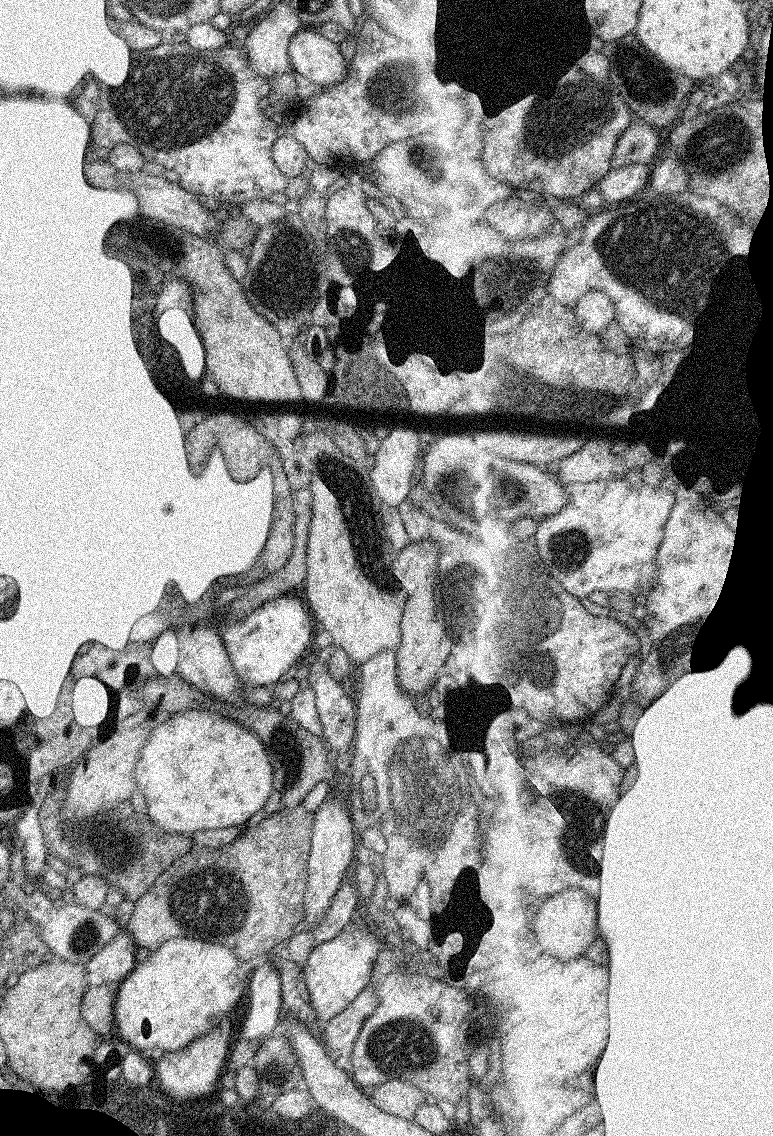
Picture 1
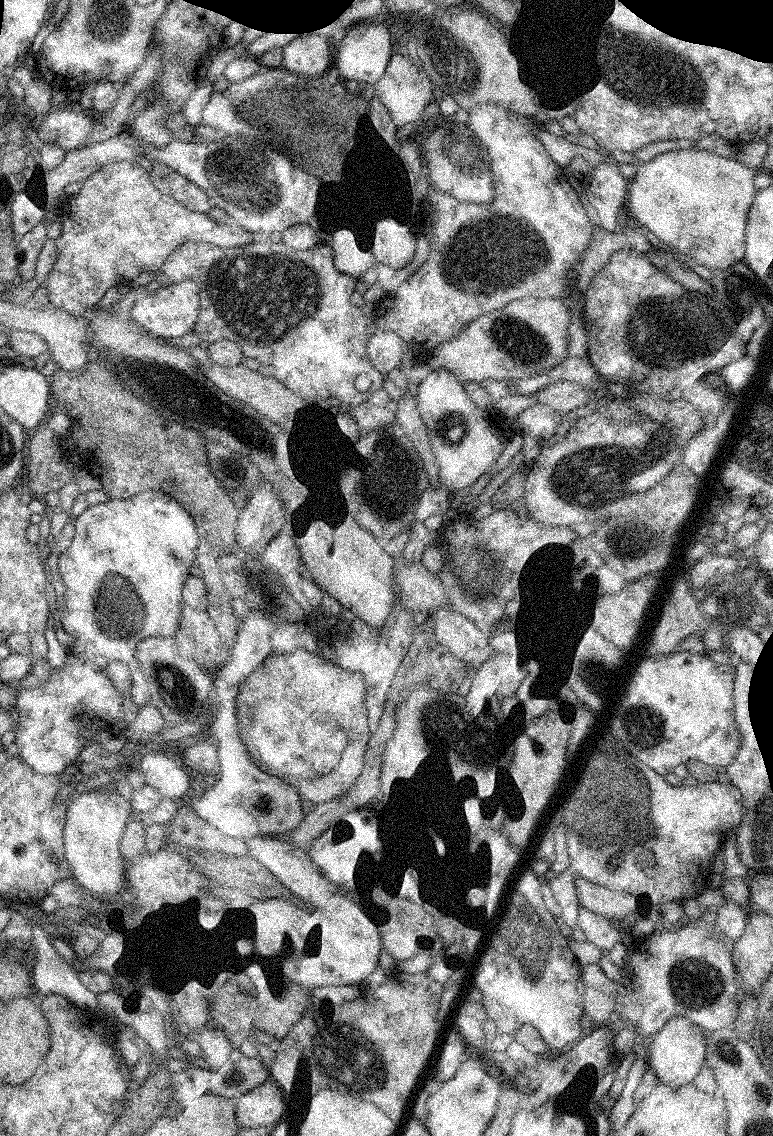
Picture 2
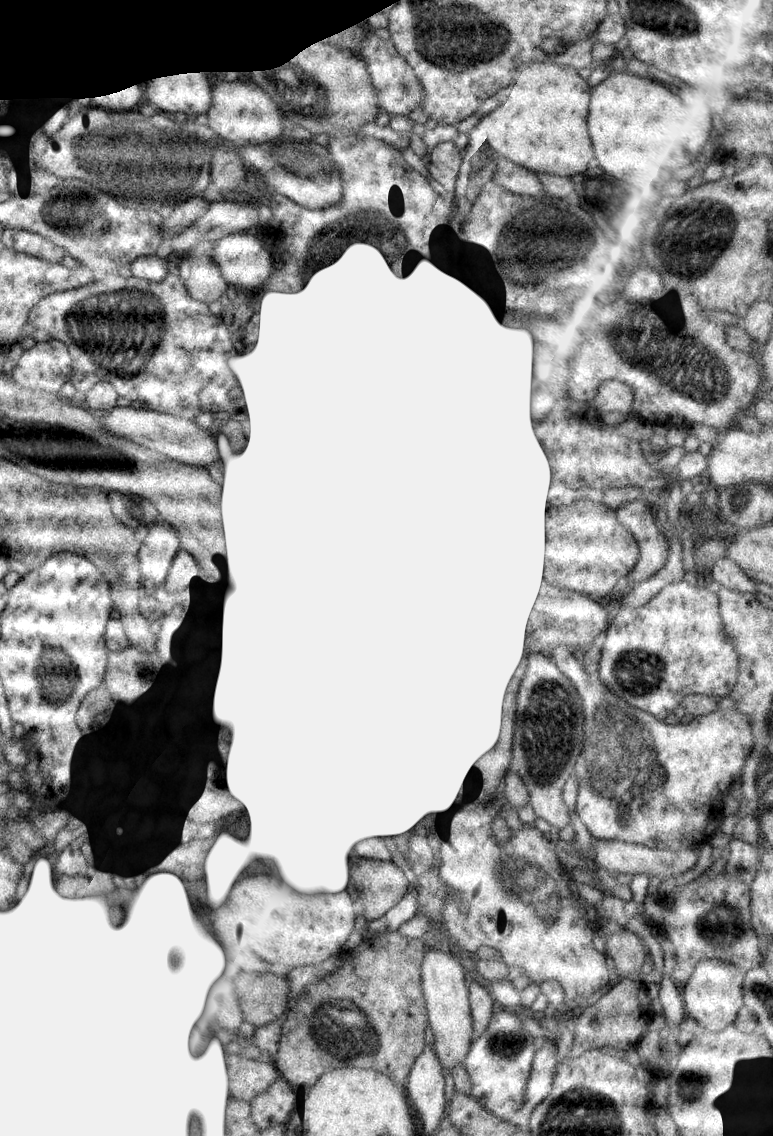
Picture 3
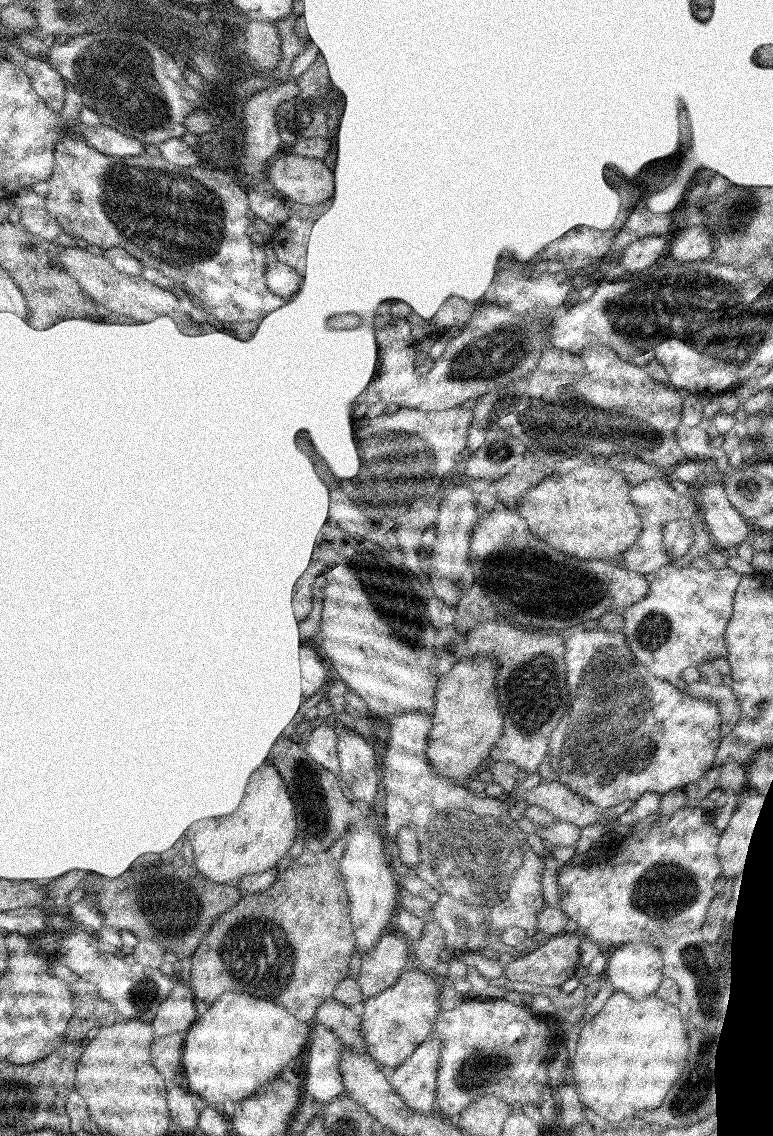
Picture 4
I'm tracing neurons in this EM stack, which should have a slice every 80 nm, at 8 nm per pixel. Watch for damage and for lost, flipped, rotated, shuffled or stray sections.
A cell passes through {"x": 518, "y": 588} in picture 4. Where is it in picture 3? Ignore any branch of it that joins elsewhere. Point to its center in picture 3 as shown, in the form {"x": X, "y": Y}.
{"x": 558, "y": 616}

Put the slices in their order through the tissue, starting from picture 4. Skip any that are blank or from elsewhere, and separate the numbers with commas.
4, 1, 2, 3

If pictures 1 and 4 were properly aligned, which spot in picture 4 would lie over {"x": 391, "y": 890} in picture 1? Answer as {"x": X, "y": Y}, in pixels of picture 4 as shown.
{"x": 454, "y": 937}

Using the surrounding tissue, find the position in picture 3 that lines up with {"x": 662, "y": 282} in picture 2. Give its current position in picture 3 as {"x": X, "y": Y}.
{"x": 521, "y": 199}

